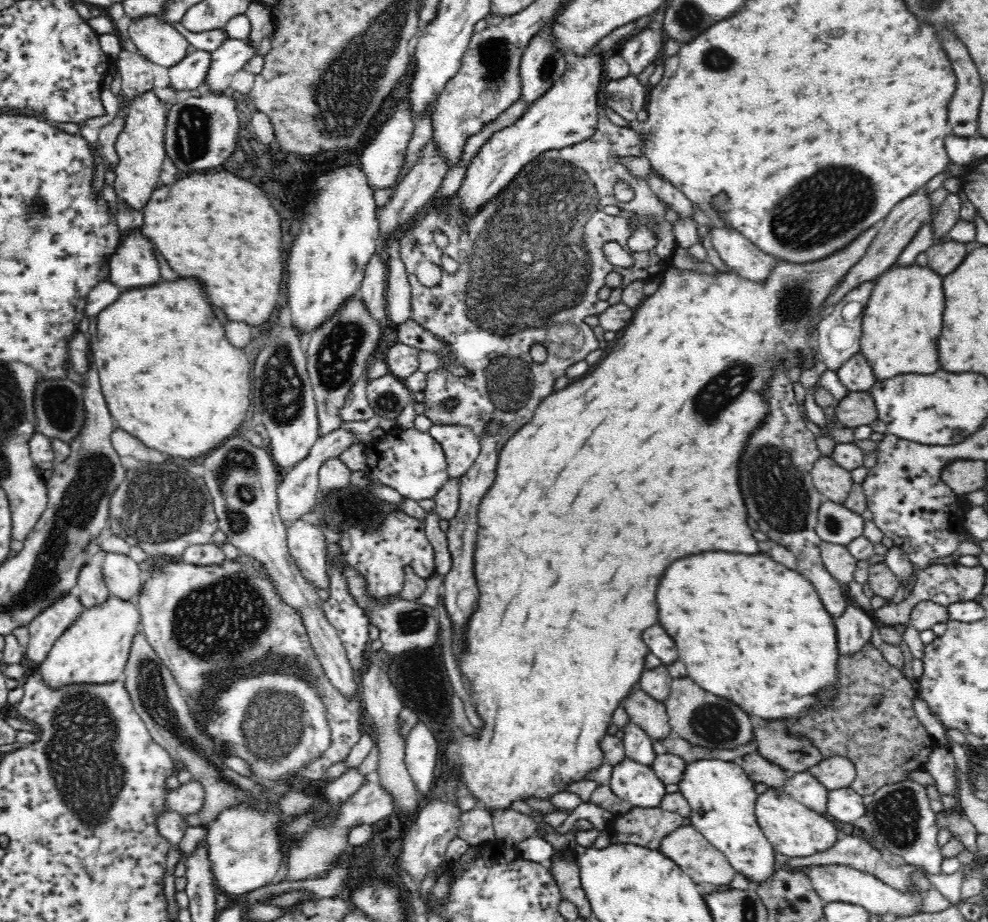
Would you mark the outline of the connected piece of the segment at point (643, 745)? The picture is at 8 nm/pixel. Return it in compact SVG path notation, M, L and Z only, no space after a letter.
M630 722L620 730L624 735L621 741L628 759L635 760L643 765L649 765L656 758L653 740L642 728L639 728L634 722Z

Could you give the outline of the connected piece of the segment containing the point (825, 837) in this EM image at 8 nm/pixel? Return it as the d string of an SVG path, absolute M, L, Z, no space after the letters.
M769 787L766 792L757 796L755 815L773 849L788 857L809 857L829 849L841 836L828 816L812 810L776 787Z

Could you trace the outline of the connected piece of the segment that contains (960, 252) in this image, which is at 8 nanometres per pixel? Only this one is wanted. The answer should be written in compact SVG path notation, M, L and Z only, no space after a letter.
M938 242L925 250L927 256L927 268L936 274L944 277L948 276L966 256L966 246L964 244L952 242Z

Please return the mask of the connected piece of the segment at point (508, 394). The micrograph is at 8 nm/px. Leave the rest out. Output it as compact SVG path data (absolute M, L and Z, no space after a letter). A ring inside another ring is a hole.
M600 108L598 110L598 129L595 133L596 137L591 139L587 142L582 142L576 144L574 146L566 146L561 149L554 149L554 150L547 150L544 154L540 154L536 160L534 160L530 166L528 166L514 181L512 181L506 190L503 190L492 202L488 202L474 218L465 218L465 216L461 216L461 211L458 210L455 216L448 217L447 209L448 206L452 206L454 210L456 210L456 206L458 206L458 199L454 196L448 200L448 202L442 202L442 204L433 204L431 203L428 207L425 208L424 212L421 216L412 224L412 226L408 226L406 231L404 231L399 237L399 244L400 244L400 258L402 262L405 264L405 271L408 274L408 280L411 286L412 291L412 318L418 321L426 330L430 330L430 332L434 333L437 337L444 340L444 342L448 343L448 347L452 348L455 356L457 358L457 362L464 364L468 370L472 370L473 374L469 377L457 377L452 375L452 373L448 371L433 371L431 373L426 374L427 376L427 386L423 389L424 392L424 402L427 403L429 409L425 413L433 423L446 423L449 425L462 425L462 426L470 426L472 431L476 436L480 437L480 445L482 445L482 452L480 452L478 458L476 458L476 462L472 464L472 466L461 476L459 477L459 503L458 503L458 510L457 513L449 520L449 527L446 531L445 535L448 542L448 550L451 556L451 567L447 574L444 576L443 586L441 590L441 598L444 601L444 608L446 609L446 613L448 613L448 619L450 619L450 624L452 624L452 632L454 632L454 646L456 646L456 660L462 656L462 654L466 654L466 628L468 628L468 622L470 622L470 618L472 618L472 614L474 614L474 610L478 610L478 586L476 586L476 580L474 580L474 546L476 546L476 528L478 528L478 524L476 524L476 514L478 512L478 506L480 502L482 502L482 498L484 498L484 494L488 492L488 488L492 486L492 482L494 482L494 476L496 476L496 468L498 457L500 451L506 441L517 431L522 428L527 422L530 422L530 419L534 416L535 410L538 408L538 405L549 395L555 392L555 381L556 378L559 376L564 375L564 371L568 366L572 366L575 362L580 362L580 360L585 360L586 356L592 350L598 350L600 348L600 344L598 343L598 338L594 335L594 331L592 328L586 323L584 323L583 318L585 316L598 316L602 310L608 308L612 304L618 304L622 300L622 292L631 282L634 281L644 281L646 282L648 279L656 278L671 266L672 263L672 256L674 256L674 251L678 248L676 235L674 235L674 231L672 231L673 223L671 223L666 219L667 211L669 210L668 205L654 193L654 191L649 187L647 183L647 178L642 178L642 176L634 176L632 174L631 169L628 166L624 167L622 164L617 162L617 156L623 156L627 160L638 160L641 156L644 156L644 151L642 150L642 140L640 135L632 130L630 127L622 127L614 125L606 115L606 110L604 108ZM616 180L624 180L630 184L630 186L635 190L635 199L629 203L621 203L620 201L615 200L614 197L614 183ZM596 206L609 206L610 208L614 208L617 206L620 209L624 209L627 211L632 211L634 215L640 217L640 221L644 223L644 225L650 228L650 225L647 222L646 215L647 214L654 214L655 220L661 224L661 229L659 230L658 234L655 235L657 238L657 246L656 248L650 250L648 254L640 254L640 252L635 252L635 254L631 254L634 257L634 266L632 268L618 268L617 266L612 266L608 259L605 257L604 254L604 244L606 242L610 242L610 240L614 240L614 242L618 242L619 244L626 245L626 240L628 240L628 235L630 234L629 224L627 224L627 220L625 218L616 218L613 215L606 214L606 211L598 210ZM438 234L444 234L446 238L448 238L448 246L443 250L439 250L438 246L435 246L434 243L434 236L438 236ZM442 256L447 256L452 260L455 260L458 263L458 268L453 273L448 273L448 271L441 271L441 280L438 283L438 286L434 286L432 288L428 286L424 286L416 276L415 268L420 264L420 262L424 260L428 260L430 262L436 263L438 266L442 267ZM610 272L618 272L620 276L622 276L622 283L620 286L611 289L604 283L605 276L610 274ZM432 298L439 298L441 300L441 307L434 311L432 306L430 305L430 300ZM564 324L574 324L578 329L582 330L582 334L584 334L584 339L582 342L582 346L568 346L567 344L562 344L562 342L557 343L556 345L554 342L550 342L549 347L549 354L548 360L546 362L536 364L536 362L532 362L530 355L528 354L529 346L532 346L532 342L544 342L546 338L547 330L549 326L552 325L564 326ZM446 402L452 402L452 406L448 407ZM491 420L500 421L502 423L502 432L498 434L498 436L488 436L485 433L485 426L487 422Z

